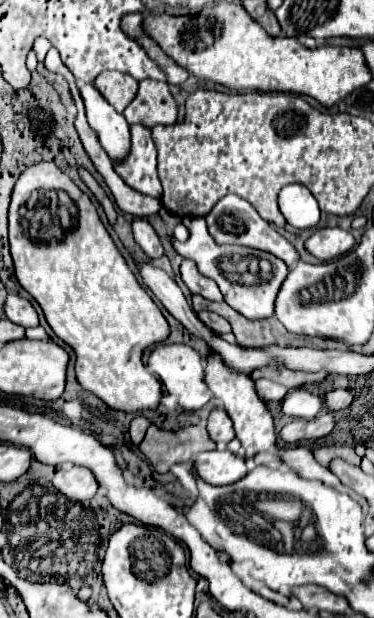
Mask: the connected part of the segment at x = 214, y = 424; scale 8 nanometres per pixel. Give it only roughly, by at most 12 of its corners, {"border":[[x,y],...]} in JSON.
{"border":[[224,408],[208,416],[208,434],[222,448],[234,438]]}

